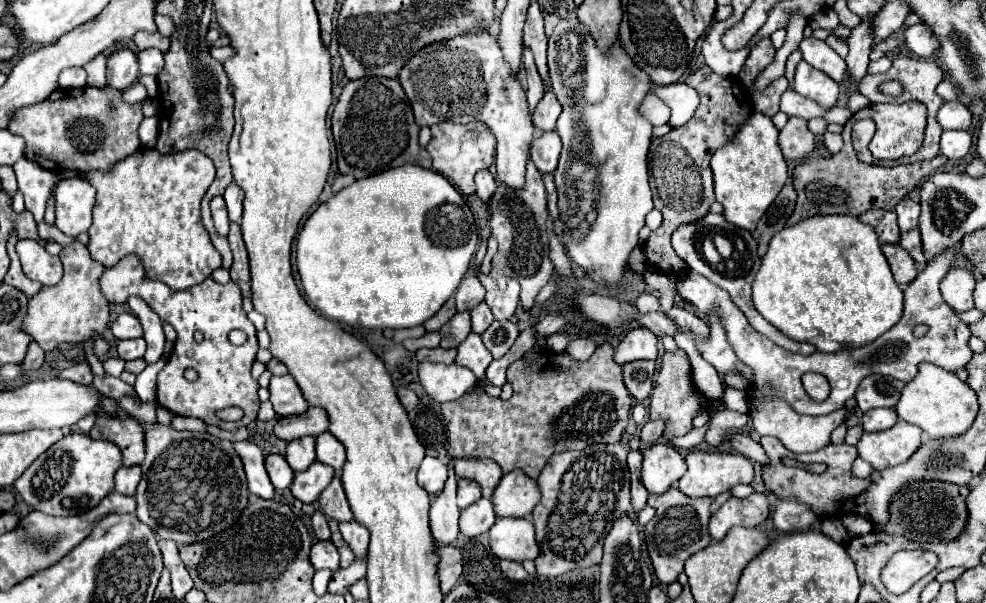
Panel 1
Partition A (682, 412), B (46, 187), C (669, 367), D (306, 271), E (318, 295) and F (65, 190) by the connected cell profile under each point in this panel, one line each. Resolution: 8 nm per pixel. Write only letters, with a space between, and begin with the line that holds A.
A C
B
D E
F

